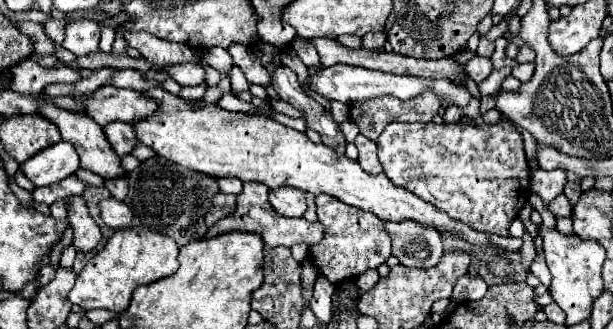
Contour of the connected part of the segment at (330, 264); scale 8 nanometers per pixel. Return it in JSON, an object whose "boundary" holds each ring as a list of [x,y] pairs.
{"boundary":[[[328,194],[316,196],[316,208],[318,222],[324,226],[324,240],[310,248],[310,260],[332,284],[356,278],[368,268],[378,268],[386,262],[392,252],[392,246],[380,218],[372,216],[372,212],[352,208]]]}

